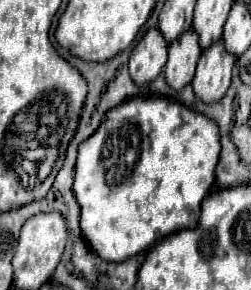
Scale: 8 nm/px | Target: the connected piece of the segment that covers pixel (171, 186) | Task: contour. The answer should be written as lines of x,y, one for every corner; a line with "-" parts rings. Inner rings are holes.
136,96
108,110
100,128
80,144
74,196
82,208
80,228
90,248
106,262
124,262
172,232
196,226
200,202
214,186
220,132
210,118
166,96

